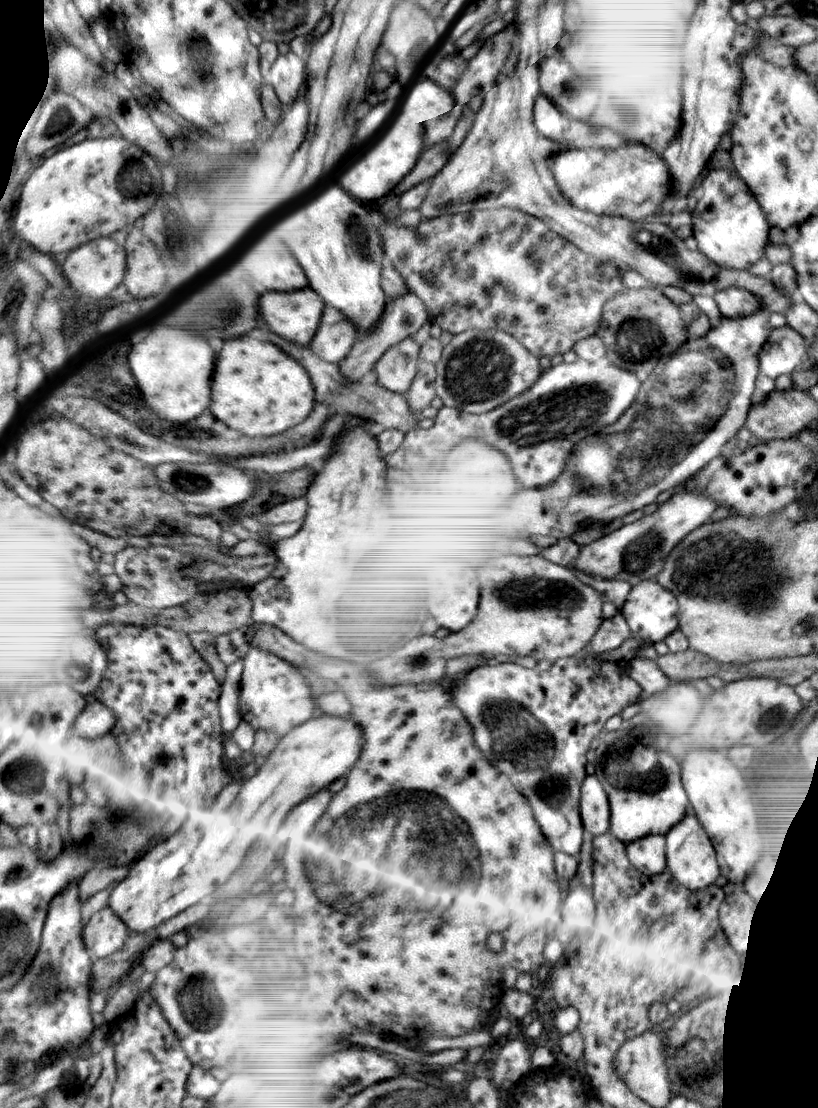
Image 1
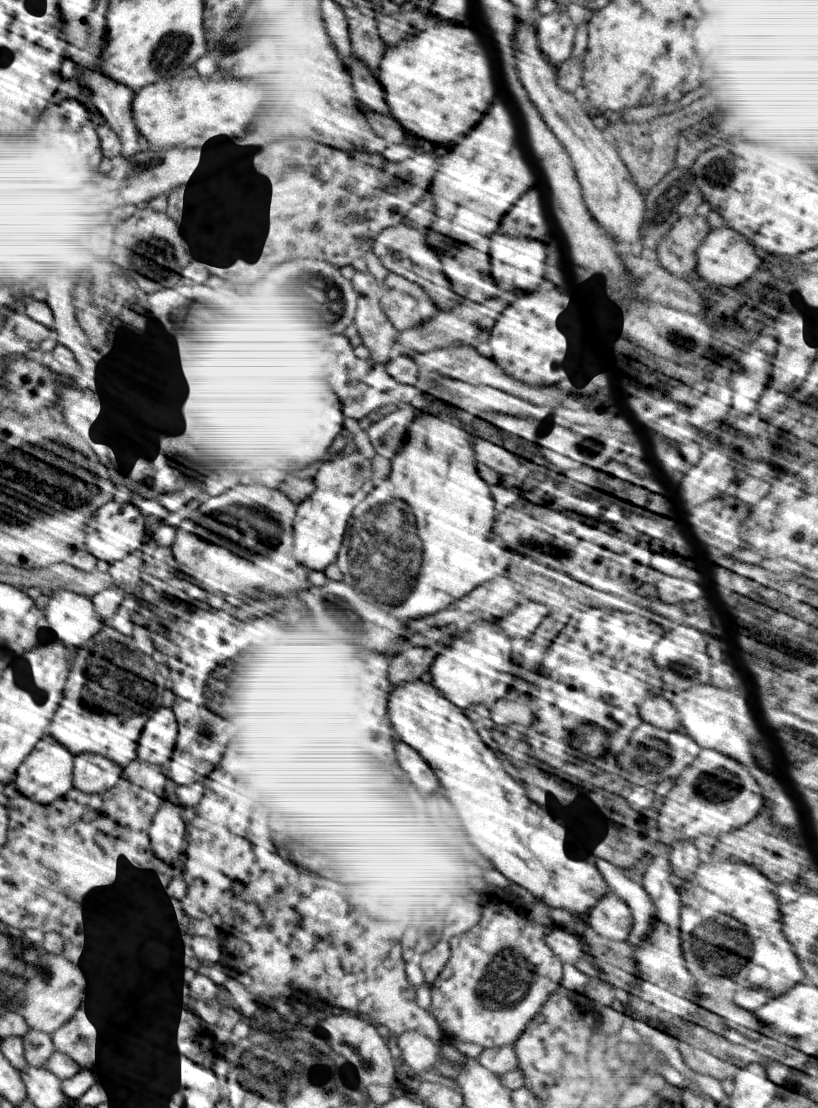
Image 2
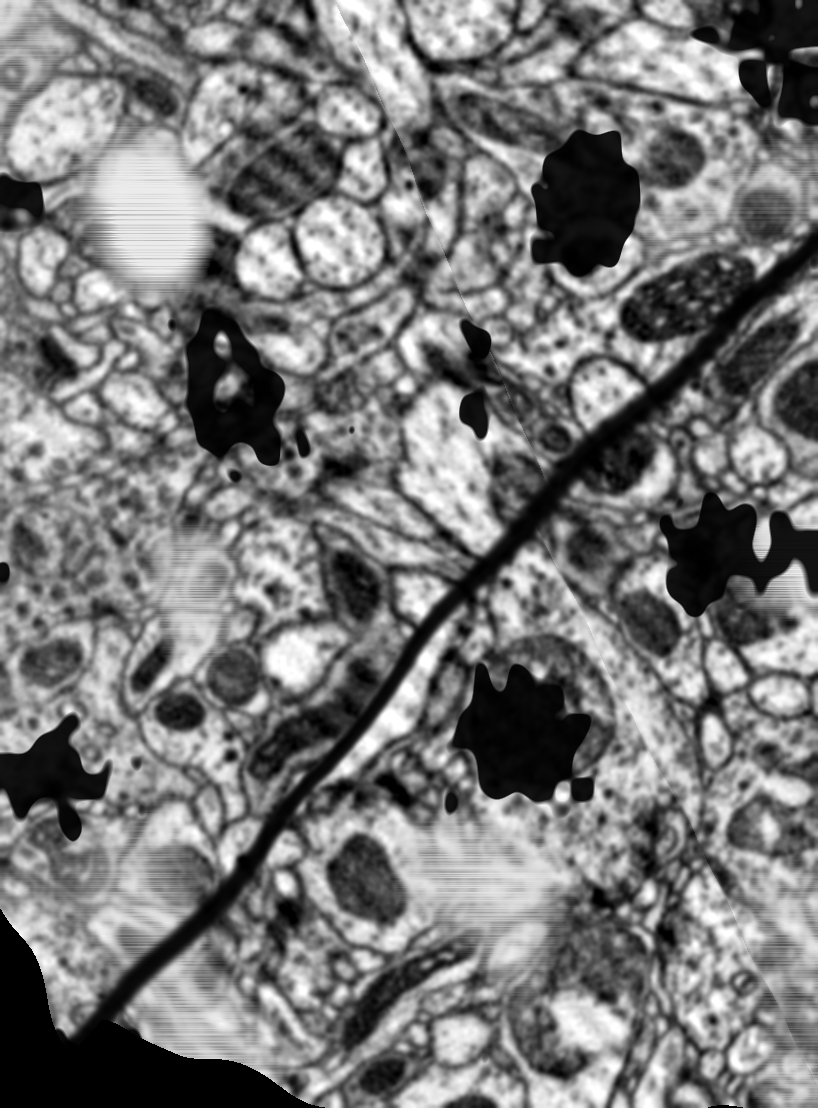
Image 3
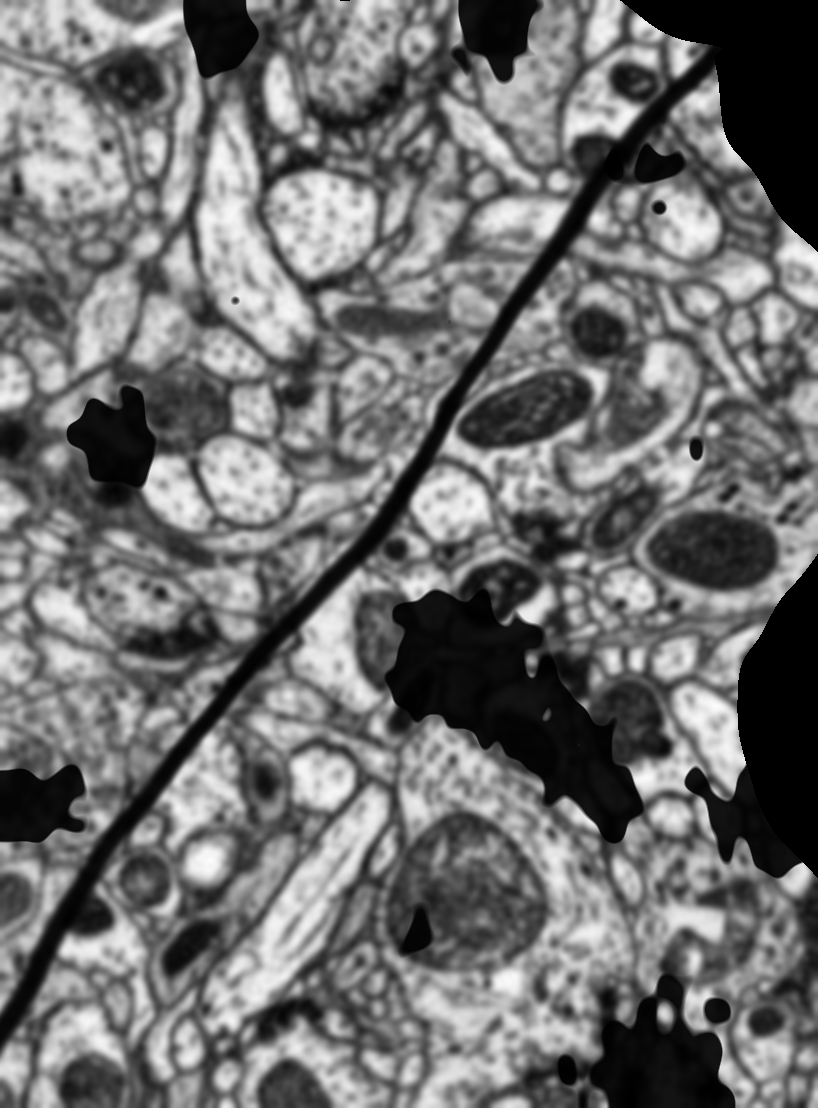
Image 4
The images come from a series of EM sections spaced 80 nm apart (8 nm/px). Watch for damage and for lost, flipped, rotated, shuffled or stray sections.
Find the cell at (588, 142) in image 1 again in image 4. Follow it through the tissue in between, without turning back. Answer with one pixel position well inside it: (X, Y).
(481, 187)

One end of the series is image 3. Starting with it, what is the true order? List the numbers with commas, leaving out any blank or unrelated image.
3, 4, 2, 1

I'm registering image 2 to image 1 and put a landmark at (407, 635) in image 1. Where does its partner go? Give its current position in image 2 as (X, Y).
(355, 583)

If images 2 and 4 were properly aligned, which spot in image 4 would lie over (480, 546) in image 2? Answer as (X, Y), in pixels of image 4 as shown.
(304, 648)

